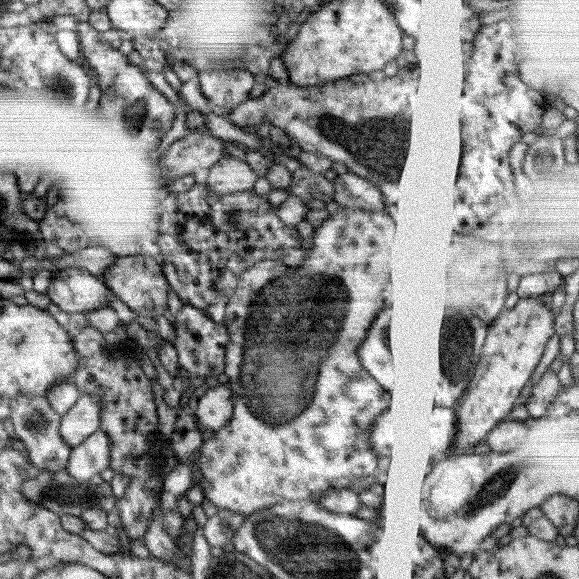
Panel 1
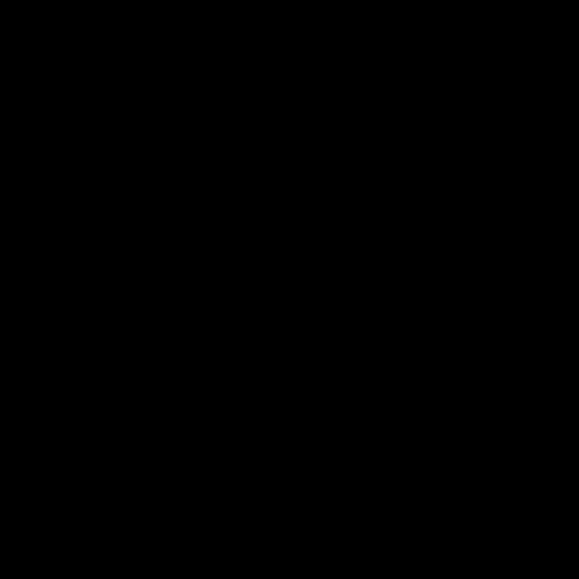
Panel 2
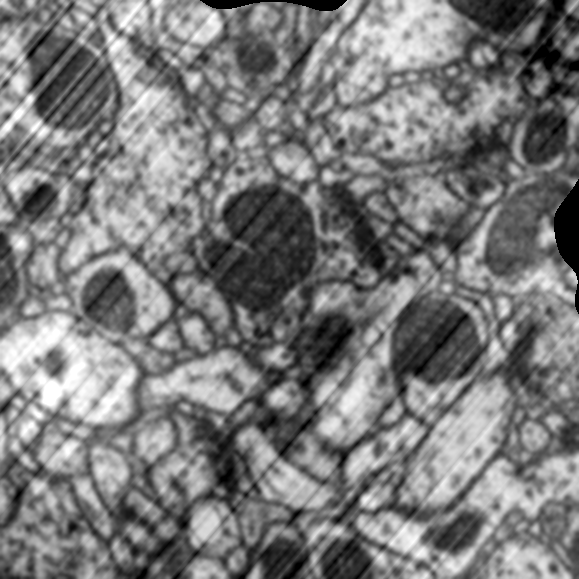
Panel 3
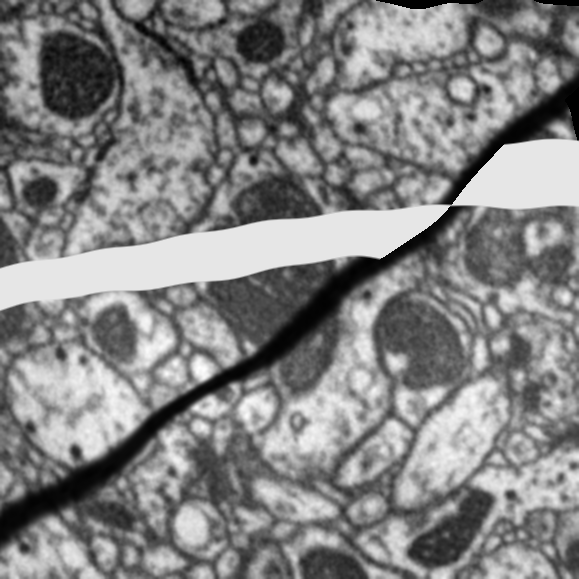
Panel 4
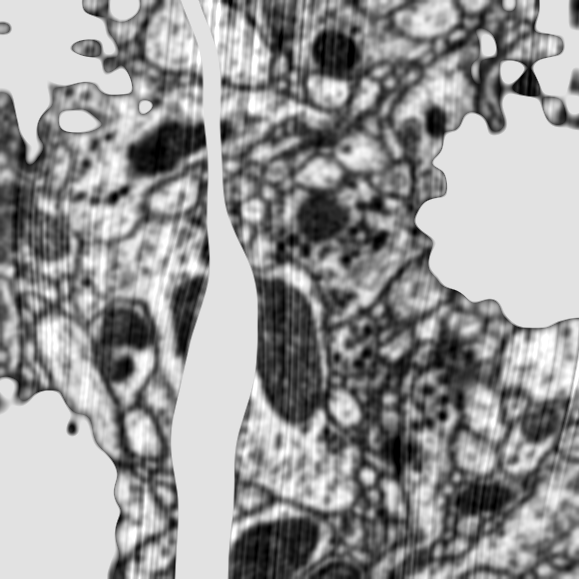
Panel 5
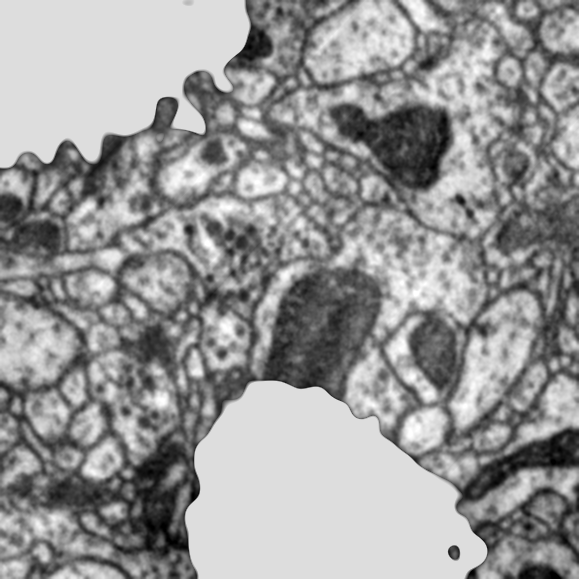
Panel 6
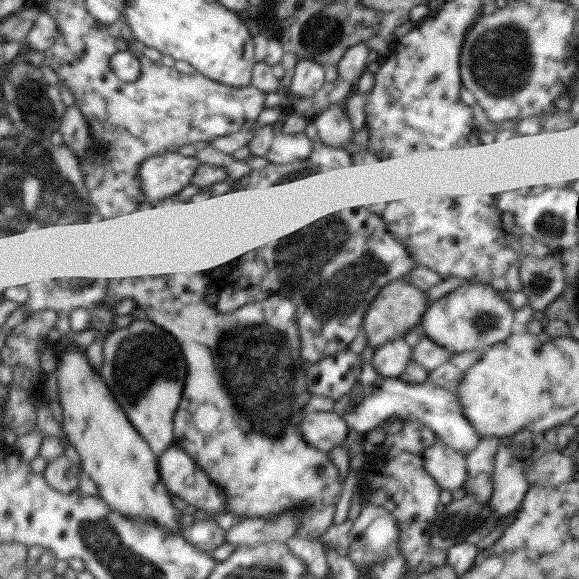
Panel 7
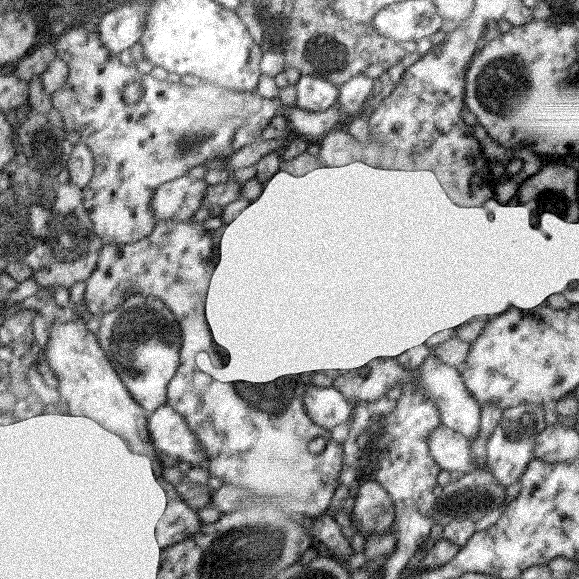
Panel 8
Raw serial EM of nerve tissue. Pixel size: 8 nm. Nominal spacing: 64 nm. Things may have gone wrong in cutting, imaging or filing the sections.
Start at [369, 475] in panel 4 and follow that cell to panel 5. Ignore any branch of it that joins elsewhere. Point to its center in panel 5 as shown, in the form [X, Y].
[139, 433]

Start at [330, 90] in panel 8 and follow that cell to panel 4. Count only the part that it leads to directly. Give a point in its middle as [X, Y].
[278, 95]

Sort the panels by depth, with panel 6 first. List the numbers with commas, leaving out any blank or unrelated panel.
6, 1, 5, 8, 7, 4, 3

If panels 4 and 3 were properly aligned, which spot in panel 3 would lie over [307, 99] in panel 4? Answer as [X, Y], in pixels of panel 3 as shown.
[300, 111]

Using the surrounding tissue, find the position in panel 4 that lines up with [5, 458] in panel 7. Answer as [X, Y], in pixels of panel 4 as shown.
[572, 438]

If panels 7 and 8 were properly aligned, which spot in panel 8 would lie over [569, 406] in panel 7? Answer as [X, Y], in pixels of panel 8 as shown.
[565, 382]

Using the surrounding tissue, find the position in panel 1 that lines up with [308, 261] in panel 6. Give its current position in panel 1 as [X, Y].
[271, 260]

